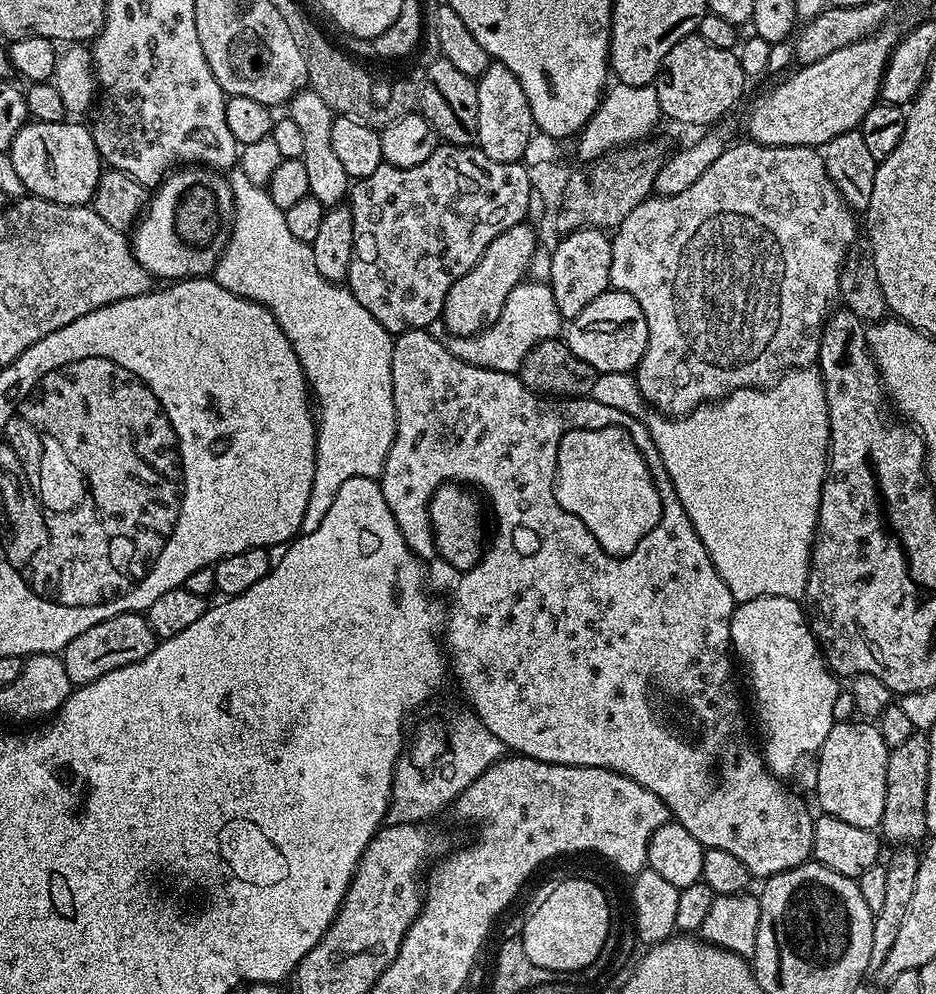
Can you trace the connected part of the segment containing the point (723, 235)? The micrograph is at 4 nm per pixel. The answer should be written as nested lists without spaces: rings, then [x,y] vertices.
[[[736,142],[729,146],[718,158],[718,162],[714,162],[702,174],[702,178],[698,178],[698,182],[682,190],[682,194],[653,195],[643,200],[637,208],[630,210],[630,214],[626,214],[626,218],[611,237],[611,287],[615,291],[630,294],[630,298],[634,298],[638,306],[642,306],[642,314],[646,314],[648,341],[640,364],[634,370],[636,385],[645,404],[665,416],[684,416],[695,410],[699,404],[721,400],[723,396],[729,396],[739,388],[762,388],[791,369],[815,365],[820,354],[824,325],[840,294],[840,268],[844,264],[849,246],[858,239],[857,213],[840,198],[834,182],[830,182],[830,174],[826,174],[824,157],[817,149],[743,143]]]

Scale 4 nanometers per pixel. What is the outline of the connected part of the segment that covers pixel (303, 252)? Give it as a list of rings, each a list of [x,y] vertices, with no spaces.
[[[236,166],[227,173],[228,185],[232,191],[232,230],[228,233],[228,245],[218,258],[214,278],[218,286],[230,290],[247,300],[258,302],[274,314],[278,326],[294,346],[298,362],[308,380],[311,395],[320,403],[318,408],[318,427],[316,429],[316,466],[314,486],[310,486],[310,502],[302,518],[304,532],[318,530],[318,522],[326,518],[338,486],[346,478],[359,476],[379,477],[384,470],[386,454],[396,437],[396,411],[394,410],[394,382],[392,381],[392,341],[393,333],[388,332],[354,298],[354,294],[343,283],[333,282],[318,274],[314,266],[312,245],[294,238],[286,226],[284,209],[274,206],[267,187],[255,184],[240,167]]]

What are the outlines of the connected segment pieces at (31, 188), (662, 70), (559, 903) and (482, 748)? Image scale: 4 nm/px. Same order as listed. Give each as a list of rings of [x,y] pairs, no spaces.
[[[29,122],[18,132],[7,153],[9,158],[13,160],[15,173],[22,180],[22,186],[25,187],[26,193],[55,204],[91,205],[92,195],[100,181],[102,161],[91,131],[85,125],[83,128],[82,125],[71,124],[71,122],[63,124],[58,122],[42,122],[41,124]]]
[[[699,34],[682,36],[680,41],[672,45],[672,49],[664,54],[664,61],[656,69],[654,87],[658,94],[658,106],[665,117],[677,120],[680,124],[704,124],[711,126],[723,121],[724,116],[740,100],[744,92],[746,77],[740,57],[733,50],[718,50],[718,46],[710,46]]]
[[[587,878],[564,880],[556,884],[544,896],[544,901],[533,910],[524,924],[524,949],[526,958],[542,970],[571,974],[590,966],[603,944],[614,921],[610,906],[601,885]]]
[[[467,711],[456,712],[453,716],[448,716],[445,720],[428,720],[425,724],[420,724],[416,728],[416,737],[407,745],[406,751],[396,762],[396,769],[392,775],[392,797],[388,803],[388,814],[386,817],[389,824],[420,824],[428,822],[435,812],[440,811],[446,804],[451,805],[494,762],[503,760],[506,749],[477,716],[469,714]]]

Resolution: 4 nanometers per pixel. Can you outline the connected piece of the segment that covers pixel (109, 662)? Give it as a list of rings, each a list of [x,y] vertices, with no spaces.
[[[123,612],[114,618],[90,626],[78,638],[74,638],[64,647],[62,659],[66,674],[73,686],[89,684],[122,666],[130,666],[154,651],[158,643],[156,631],[148,625],[147,615],[138,612]]]

